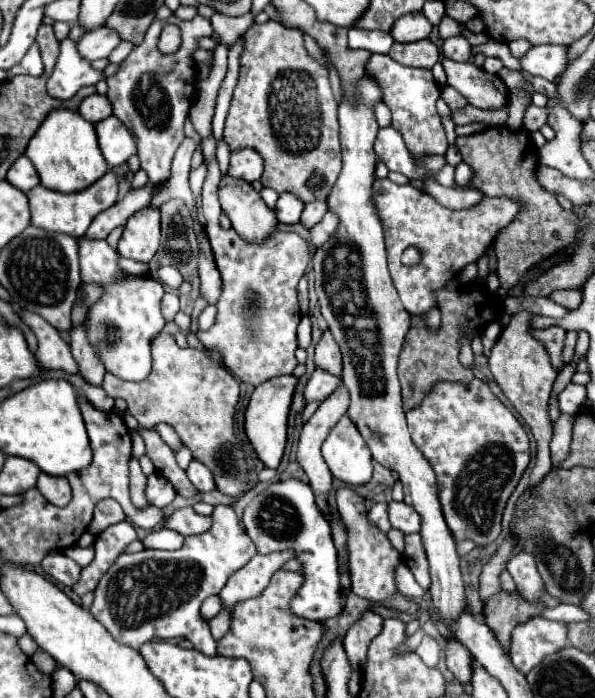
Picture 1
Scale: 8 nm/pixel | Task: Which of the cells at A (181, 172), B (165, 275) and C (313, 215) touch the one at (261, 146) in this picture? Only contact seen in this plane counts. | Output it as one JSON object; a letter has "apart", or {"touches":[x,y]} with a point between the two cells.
{"A":"apart","B":"apart","C":{"touches":[315,200]}}

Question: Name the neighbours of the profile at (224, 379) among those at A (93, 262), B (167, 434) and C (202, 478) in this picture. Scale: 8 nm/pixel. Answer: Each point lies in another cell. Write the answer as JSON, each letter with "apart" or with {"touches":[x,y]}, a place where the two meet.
{"A":{"touches":[150,370]},"B":{"touches":[172,429]},"C":{"touches":[208,469]}}

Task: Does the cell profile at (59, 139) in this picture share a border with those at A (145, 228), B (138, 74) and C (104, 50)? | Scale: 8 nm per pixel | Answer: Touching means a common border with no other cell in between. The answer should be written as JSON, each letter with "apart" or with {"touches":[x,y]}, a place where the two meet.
{"A":"apart","B":"apart","C":"apart"}

